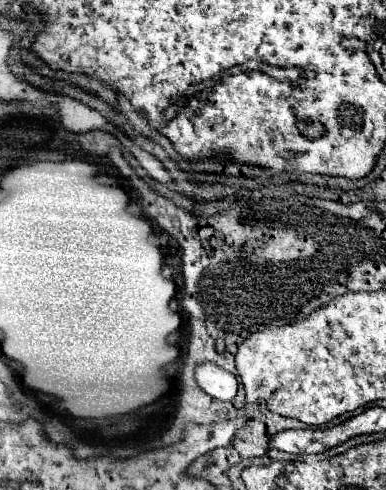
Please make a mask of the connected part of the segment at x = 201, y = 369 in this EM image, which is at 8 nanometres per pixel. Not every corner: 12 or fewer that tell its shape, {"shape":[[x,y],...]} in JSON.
{"shape":[[199,364],[195,374],[209,396],[229,400],[237,378],[215,364]]}

